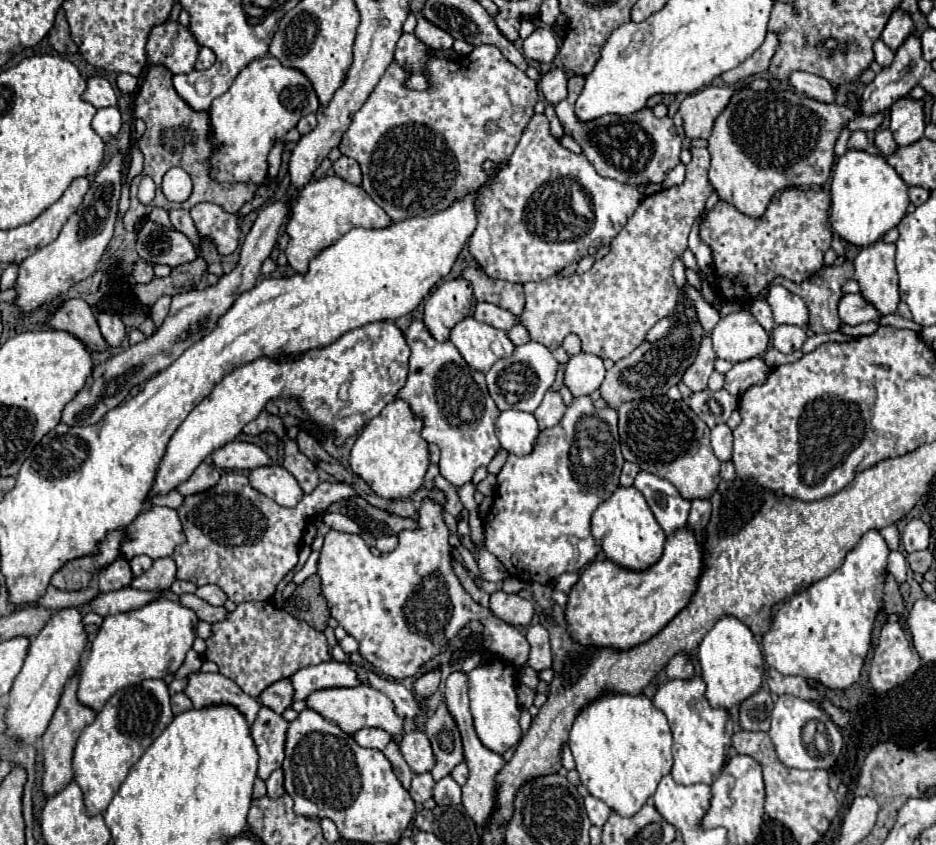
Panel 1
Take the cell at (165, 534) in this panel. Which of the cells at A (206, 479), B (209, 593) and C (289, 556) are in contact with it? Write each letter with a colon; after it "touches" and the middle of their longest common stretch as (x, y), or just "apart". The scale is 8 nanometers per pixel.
A: apart
B: apart
C: touches (182, 531)

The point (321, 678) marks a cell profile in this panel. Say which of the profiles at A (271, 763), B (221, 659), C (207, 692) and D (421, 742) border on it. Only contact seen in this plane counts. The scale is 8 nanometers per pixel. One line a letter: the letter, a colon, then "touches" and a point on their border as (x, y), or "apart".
A: apart
B: touches (310, 665)
C: apart
D: apart

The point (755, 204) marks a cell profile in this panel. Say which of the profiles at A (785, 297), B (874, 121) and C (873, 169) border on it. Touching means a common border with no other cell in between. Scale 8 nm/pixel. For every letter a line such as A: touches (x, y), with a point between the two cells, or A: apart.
A: apart
B: touches (850, 118)
C: touches (833, 167)

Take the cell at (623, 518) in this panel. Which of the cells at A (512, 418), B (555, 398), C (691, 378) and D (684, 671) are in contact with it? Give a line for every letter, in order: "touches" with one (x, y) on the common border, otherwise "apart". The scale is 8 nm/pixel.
A: apart
B: apart
C: apart
D: apart

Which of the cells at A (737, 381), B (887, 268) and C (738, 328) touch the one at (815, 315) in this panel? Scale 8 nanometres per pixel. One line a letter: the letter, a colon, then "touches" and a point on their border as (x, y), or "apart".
A: apart
B: touches (853, 269)
C: apart

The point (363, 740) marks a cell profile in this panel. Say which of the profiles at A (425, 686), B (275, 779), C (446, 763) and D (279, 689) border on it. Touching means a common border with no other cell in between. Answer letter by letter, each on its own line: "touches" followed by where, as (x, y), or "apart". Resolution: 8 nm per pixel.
A: apart
B: apart
C: apart
D: apart

